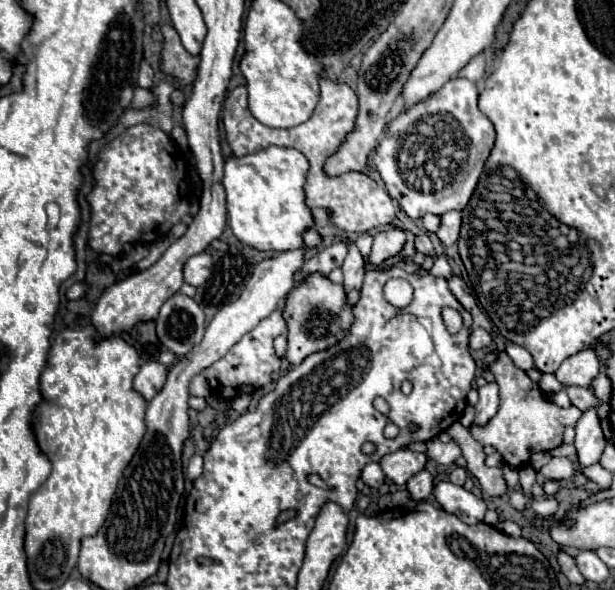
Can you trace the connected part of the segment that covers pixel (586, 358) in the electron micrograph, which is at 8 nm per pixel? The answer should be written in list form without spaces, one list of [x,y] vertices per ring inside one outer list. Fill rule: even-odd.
[[[583,349],[577,355],[567,357],[553,375],[563,387],[577,385],[577,387],[591,389],[591,383],[597,377],[597,373],[599,373],[599,361],[597,361],[595,351]]]

